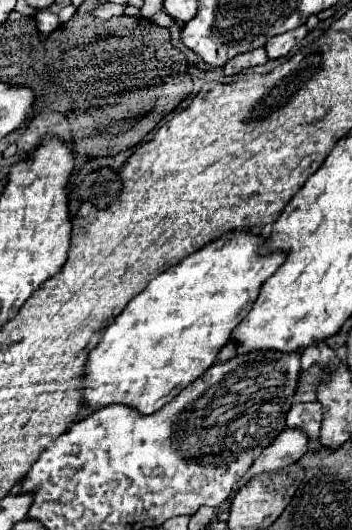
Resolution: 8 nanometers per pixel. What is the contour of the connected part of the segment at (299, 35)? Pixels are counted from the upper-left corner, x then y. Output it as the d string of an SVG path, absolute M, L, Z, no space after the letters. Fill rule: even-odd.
M298 26L296 30L292 32L286 32L286 34L278 34L276 38L270 38L266 42L266 52L268 52L268 58L280 58L280 56L286 56L304 36L308 34L308 28L306 26Z

